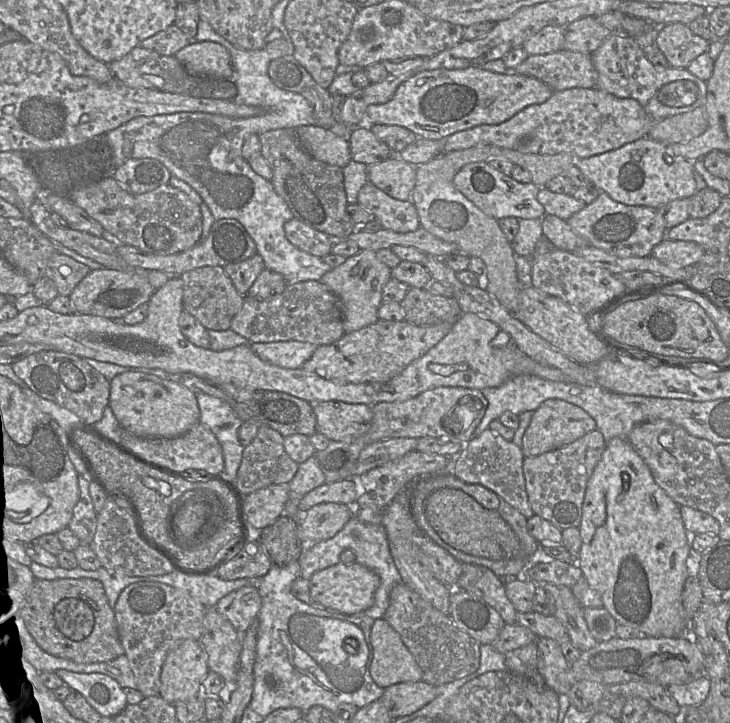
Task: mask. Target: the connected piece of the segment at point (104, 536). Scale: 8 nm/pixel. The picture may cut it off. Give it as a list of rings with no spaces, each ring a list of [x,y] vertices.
[[[107,495],[103,508],[97,513],[96,531],[89,545],[101,567],[113,576],[148,577],[171,573],[170,562],[155,548],[145,543],[138,535],[132,508],[122,508]]]

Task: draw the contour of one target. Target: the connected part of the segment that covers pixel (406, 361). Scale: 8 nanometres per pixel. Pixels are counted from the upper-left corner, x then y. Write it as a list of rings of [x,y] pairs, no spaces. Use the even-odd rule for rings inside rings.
[[[378,319],[375,323],[359,330],[344,333],[336,342],[328,345],[318,345],[313,355],[302,368],[318,376],[337,382],[379,383],[386,382],[399,375],[411,362],[426,354],[441,341],[452,329],[455,321],[444,321],[434,325],[416,326],[406,320],[386,321]]]

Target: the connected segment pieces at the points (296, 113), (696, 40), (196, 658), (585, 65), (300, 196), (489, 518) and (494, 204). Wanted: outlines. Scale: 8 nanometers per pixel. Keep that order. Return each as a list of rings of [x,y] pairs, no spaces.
[[[205,20],[199,21],[198,31],[194,38],[194,42],[202,41],[219,43],[229,52],[233,67],[232,82],[237,87],[237,95],[233,99],[235,103],[256,107],[279,107],[281,112],[286,112],[286,117],[292,113],[292,117],[295,119],[310,121],[310,125],[315,125],[313,108],[308,100],[299,93],[278,88],[269,78],[268,66],[271,59],[265,48],[258,50],[239,49],[215,32]]]
[[[683,23],[660,26],[655,35],[655,44],[674,68],[687,68],[695,58],[707,51],[710,42],[692,33]]]
[[[200,640],[183,641],[165,657],[158,697],[170,704],[202,698],[202,682],[209,670],[207,654]]]
[[[559,50],[543,55],[529,55],[512,72],[534,77],[554,92],[570,88],[594,88],[597,71],[591,54]]]
[[[275,129],[259,135],[261,155],[273,171],[271,183],[275,192],[287,203],[295,219],[328,234],[335,241],[347,239],[356,226],[347,213],[343,169],[312,157],[301,146],[296,129]]]
[[[442,488],[434,491],[426,501],[425,513],[429,524],[441,539],[456,550],[494,561],[524,557],[519,539],[498,511],[482,507],[459,489]]]
[[[472,162],[464,165],[454,176],[454,186],[486,215],[497,220],[505,217],[537,219],[544,217],[545,209],[537,200],[540,187],[521,183],[491,167],[487,162]]]

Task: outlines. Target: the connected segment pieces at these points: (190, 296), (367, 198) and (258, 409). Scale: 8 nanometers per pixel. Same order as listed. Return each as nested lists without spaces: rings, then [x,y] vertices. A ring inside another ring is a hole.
[[[206,266],[185,272],[180,275],[180,278],[183,283],[183,309],[195,317],[207,330],[230,329],[231,320],[241,308],[245,296],[237,292],[224,269],[220,266]]]
[[[368,182],[360,189],[357,200],[361,207],[375,216],[383,229],[408,233],[420,227],[417,210],[411,200],[392,198]]]
[[[255,390],[250,399],[244,403],[250,409],[251,418],[253,418],[254,421],[271,427],[283,437],[295,434],[302,434],[310,437],[317,431],[313,404],[285,392]]]

